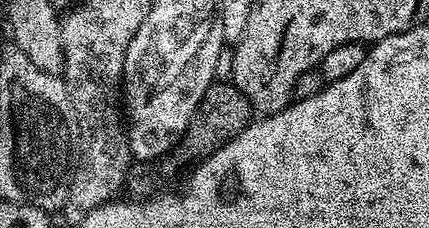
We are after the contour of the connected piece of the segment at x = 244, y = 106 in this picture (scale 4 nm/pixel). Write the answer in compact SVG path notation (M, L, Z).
M232 83L211 85L210 90L200 99L196 111L190 117L184 135L175 143L173 149L169 149L164 156L157 157L154 161L140 161L131 164L130 174L126 176L125 192L134 199L159 196L167 187L173 186L170 184L178 176L181 178L191 167L197 165L208 155L215 153L224 142L229 141L241 129L246 128L251 120L250 101L238 88Z

